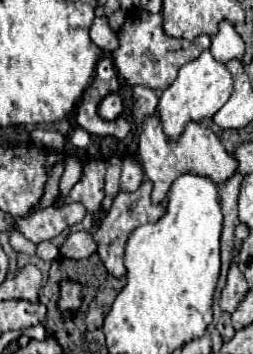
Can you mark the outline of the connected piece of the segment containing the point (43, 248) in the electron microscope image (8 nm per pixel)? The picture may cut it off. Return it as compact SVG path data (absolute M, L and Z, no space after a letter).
M44 241L37 245L36 254L45 261L52 261L59 256L59 248L51 241Z

